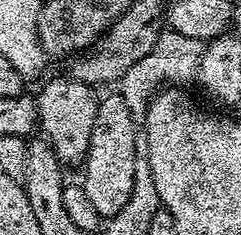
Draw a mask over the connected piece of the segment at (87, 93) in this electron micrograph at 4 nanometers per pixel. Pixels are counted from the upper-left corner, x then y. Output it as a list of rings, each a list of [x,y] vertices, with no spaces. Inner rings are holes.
[[[69,75],[54,77],[39,93],[36,93],[38,125],[46,133],[45,140],[49,141],[59,161],[81,162],[88,151],[88,143],[92,139],[92,123],[96,123],[96,111],[99,98],[94,97],[95,90],[84,82],[75,81]]]

